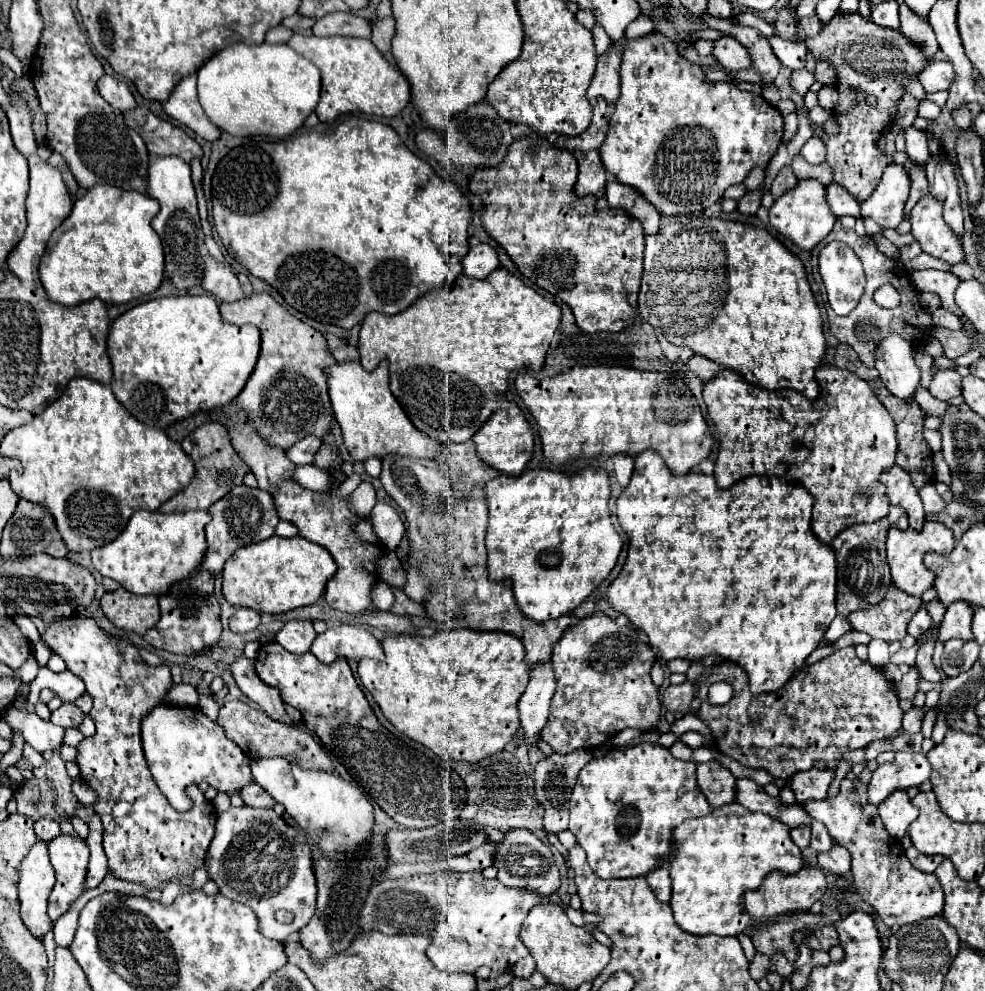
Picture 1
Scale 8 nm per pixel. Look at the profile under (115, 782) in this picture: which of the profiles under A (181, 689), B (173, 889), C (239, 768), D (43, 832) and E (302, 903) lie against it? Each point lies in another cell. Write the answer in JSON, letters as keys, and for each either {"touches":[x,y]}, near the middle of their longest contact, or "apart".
{"A":{"touches":[165,693]},"B":{"touches":[169,880]},"C":{"touches":[152,774]},"D":"apart","E":{"touches":[211,839]}}

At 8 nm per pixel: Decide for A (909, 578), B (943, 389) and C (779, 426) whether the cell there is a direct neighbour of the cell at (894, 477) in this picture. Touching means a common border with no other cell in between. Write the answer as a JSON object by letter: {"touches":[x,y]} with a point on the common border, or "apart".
{"A":{"touches":[917,529]},"B":"apart","C":{"touches":[884,484]}}

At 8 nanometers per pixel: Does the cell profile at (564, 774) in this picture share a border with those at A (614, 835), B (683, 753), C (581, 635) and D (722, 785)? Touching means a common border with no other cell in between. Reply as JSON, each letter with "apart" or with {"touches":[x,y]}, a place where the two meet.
{"A":{"touches":[571,792]},"B":"apart","C":{"touches":[572,750]},"D":"apart"}

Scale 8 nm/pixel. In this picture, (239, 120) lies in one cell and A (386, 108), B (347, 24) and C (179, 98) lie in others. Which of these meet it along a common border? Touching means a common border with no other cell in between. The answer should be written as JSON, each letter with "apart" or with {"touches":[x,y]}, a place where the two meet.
{"A":{"touches":[314,65]},"B":"apart","C":{"touches":[202,106]}}

